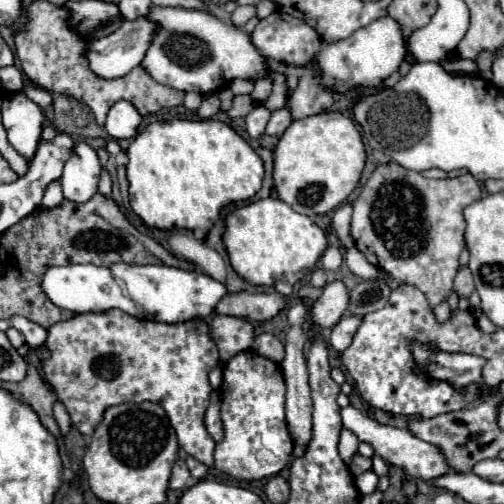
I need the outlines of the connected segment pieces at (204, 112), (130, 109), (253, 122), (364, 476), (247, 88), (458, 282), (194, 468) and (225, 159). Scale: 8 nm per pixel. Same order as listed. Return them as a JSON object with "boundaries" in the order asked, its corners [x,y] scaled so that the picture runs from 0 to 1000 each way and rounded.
{"boundaries":[[[[413,183],[413,187],[405,190],[397,214],[393,214],[393,230],[397,230],[397,234],[417,234],[417,230],[425,230],[433,218],[437,218],[437,194],[433,194],[433,187],[429,187],[429,183],[421,183],[421,187]]],[[[238,198],[214,218],[206,254],[226,278],[242,278],[242,274],[266,274],[278,242],[282,230],[274,226],[274,218],[258,202]]],[[[512,206],[492,230],[488,230],[488,262],[496,266],[496,274],[516,274],[524,266],[524,254],[536,238],[536,218],[524,214],[520,206]]],[[[726,935],[704,946],[704,960],[718,982],[734,980],[748,968],[752,946],[734,935]]],[[[468,155],[456,163],[456,179],[464,187],[496,187],[504,175],[504,167],[496,159],[480,159],[480,155]]],[[[929,528],[909,532],[909,544],[901,552],[901,571],[909,579],[909,587],[933,587],[933,579],[940,575],[940,556],[937,556],[937,540]]],[[[373,905],[373,909],[369,909],[369,921],[373,921],[377,940],[381,940],[389,952],[397,952],[397,948],[405,948],[405,944],[413,940],[413,925],[409,925],[409,921],[401,921],[397,913],[381,909],[381,905]]],[[[437,238],[298,242],[250,298],[262,417],[317,456],[405,456],[429,440],[440,409],[500,393],[524,353],[524,329],[500,290]]]]}

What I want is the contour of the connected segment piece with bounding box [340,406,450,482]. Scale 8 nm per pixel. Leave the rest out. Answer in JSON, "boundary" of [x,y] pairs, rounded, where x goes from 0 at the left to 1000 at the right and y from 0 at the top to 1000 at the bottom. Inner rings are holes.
{"boundary":[[[698,806],[679,810],[675,825],[679,825],[679,845],[683,849],[698,853],[710,865],[710,873],[738,881],[742,897],[750,905],[758,905],[770,921],[782,921],[782,925],[798,929],[806,940],[853,956],[853,952],[865,952],[865,948],[873,948],[873,944],[881,944],[881,940],[893,937],[893,925],[889,925],[885,905],[877,901],[877,893],[869,885],[853,881],[853,877],[841,877],[841,873],[825,869],[810,853],[794,853],[794,849],[778,849],[778,845],[754,845],[746,833],[722,825],[718,817],[710,817]]]}

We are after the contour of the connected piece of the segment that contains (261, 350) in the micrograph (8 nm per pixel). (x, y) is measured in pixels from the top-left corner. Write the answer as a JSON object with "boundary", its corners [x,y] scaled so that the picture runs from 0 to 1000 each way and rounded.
{"boundary":[[[528,659],[508,667],[504,698],[512,698],[524,710],[540,710],[540,718],[548,718],[548,722],[556,722],[563,714],[563,687],[560,687],[560,679],[548,667],[528,663]]]}

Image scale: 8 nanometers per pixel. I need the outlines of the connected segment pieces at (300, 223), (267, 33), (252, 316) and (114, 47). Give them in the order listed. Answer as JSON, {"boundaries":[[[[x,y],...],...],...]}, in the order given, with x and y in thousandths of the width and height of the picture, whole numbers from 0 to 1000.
{"boundaries":[[[[520,393],[480,405],[448,425],[448,452],[440,476],[452,512],[476,552],[508,567],[544,567],[552,556],[587,563],[623,536],[631,512],[647,496],[647,464],[611,429],[583,421],[556,393]]],[[[556,20],[536,28],[532,36],[520,36],[512,44],[512,52],[504,56],[504,63],[496,67],[496,79],[528,115],[540,115],[548,123],[587,131],[587,135],[611,131],[623,119],[623,111],[631,107],[631,99],[639,95],[639,75],[631,71],[631,63],[619,52],[611,52],[603,40],[583,36]]],[[[464,579],[448,583],[433,603],[429,603],[429,623],[452,623],[452,627],[472,627],[488,631],[496,639],[528,639],[540,635],[544,627],[556,623],[556,615],[575,599],[571,587],[560,587],[556,579]]],[[[274,36],[274,40],[242,40],[238,56],[226,60],[222,67],[206,71],[206,75],[190,75],[179,79],[175,87],[175,123],[183,131],[183,139],[198,151],[198,155],[234,155],[254,147],[262,135],[278,131],[278,123],[286,119],[306,71],[313,63],[313,48],[294,40],[294,36]]]]}

